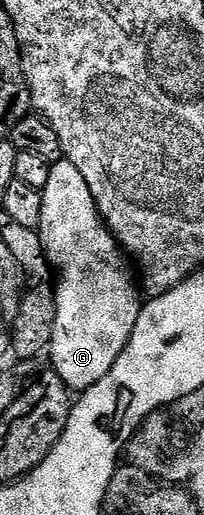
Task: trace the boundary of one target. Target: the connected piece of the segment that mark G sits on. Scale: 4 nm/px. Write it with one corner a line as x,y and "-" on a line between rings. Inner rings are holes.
67,159
55,160
50,166
48,182
41,193
42,208
37,233
42,239
45,262
49,266
51,263
58,270
56,325
52,329
52,341
48,348
49,366
63,379
71,392
81,393
96,385
96,381
103,379
112,365
116,365
120,353
124,353
132,337
132,329
136,329
144,299
138,296
139,284
132,271
130,276
124,252
113,233
106,228
92,197
92,189
88,189
83,174

